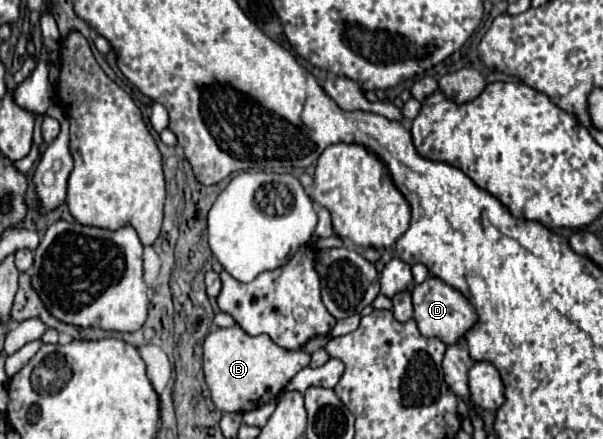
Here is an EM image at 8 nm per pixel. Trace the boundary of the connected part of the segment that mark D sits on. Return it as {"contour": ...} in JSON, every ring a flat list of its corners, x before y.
{"contour":[[427,278,423,284,417,284,411,294,415,306,415,322,425,338,439,338,447,346,457,344,461,338,465,338,465,332,477,324,477,310,471,306,471,302,461,292,443,284,439,278]]}

